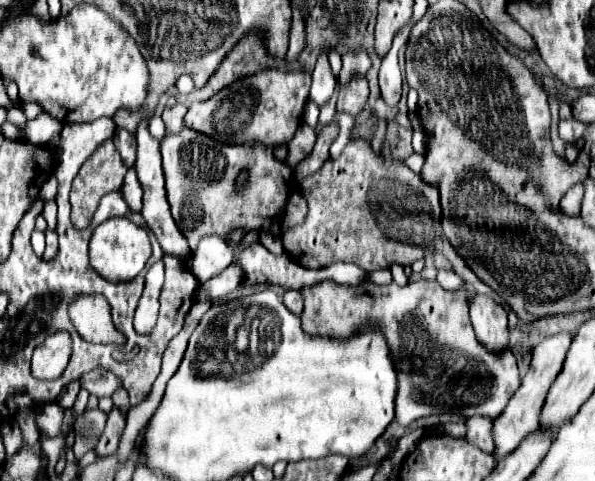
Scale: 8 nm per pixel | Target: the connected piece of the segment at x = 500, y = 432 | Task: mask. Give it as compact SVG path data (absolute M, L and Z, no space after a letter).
M559 333L559 335L549 337L549 339L543 339L533 349L531 367L529 367L527 375L523 377L519 389L509 399L509 405L505 407L505 411L497 419L493 419L493 443L495 443L495 449L493 449L491 455L495 457L495 461L499 461L501 457L515 451L519 447L519 443L539 427L539 413L541 413L545 395L547 395L551 383L555 381L555 377L561 371L561 365L565 361L565 353L567 353L569 345L571 345L571 335L569 333Z

